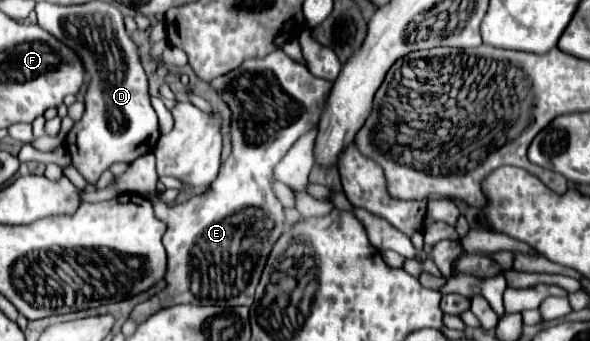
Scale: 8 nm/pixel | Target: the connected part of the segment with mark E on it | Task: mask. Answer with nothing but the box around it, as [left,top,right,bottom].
[131,49,331,325]

